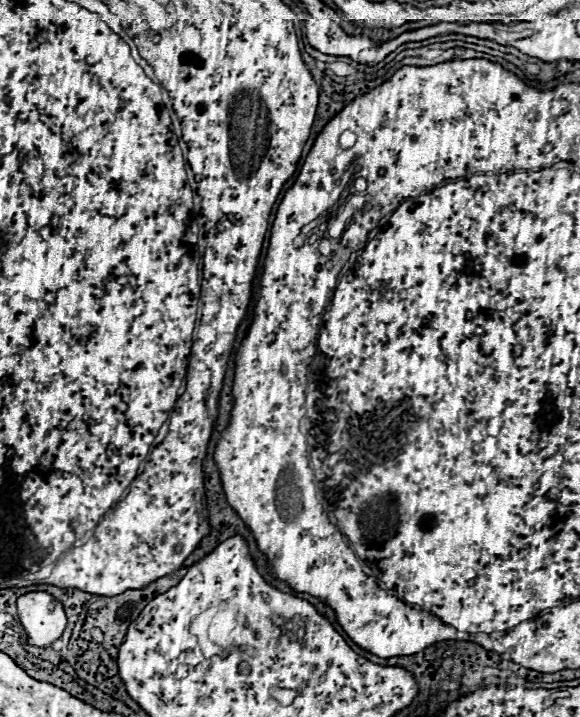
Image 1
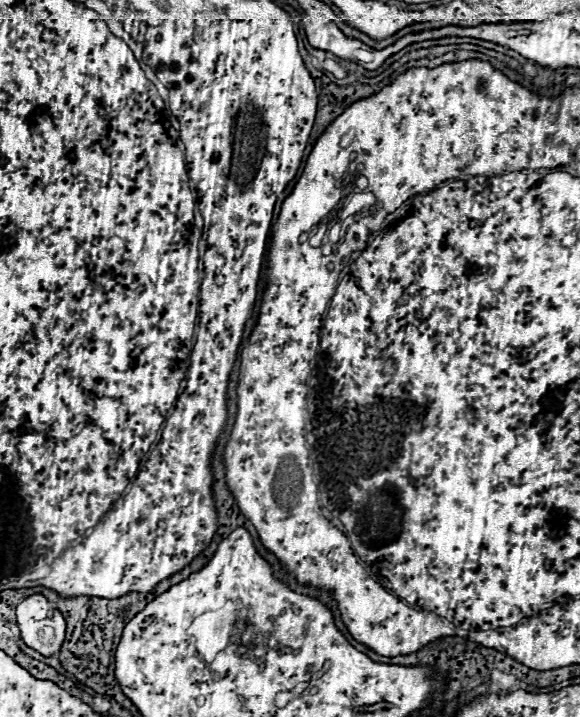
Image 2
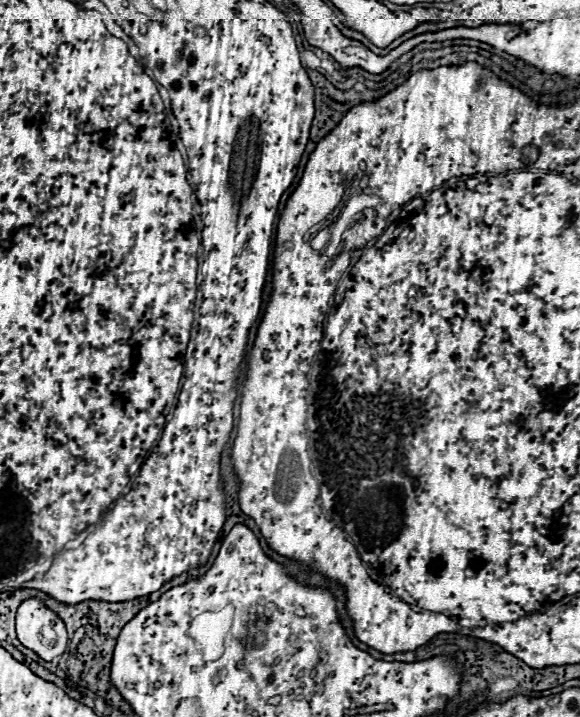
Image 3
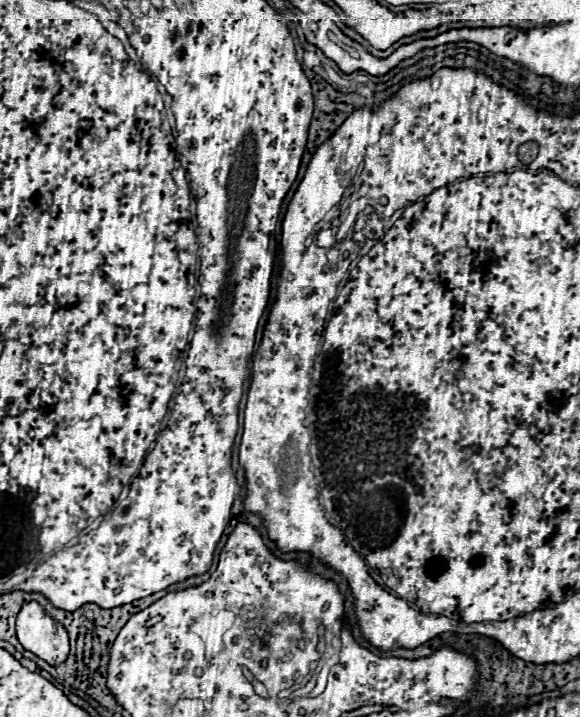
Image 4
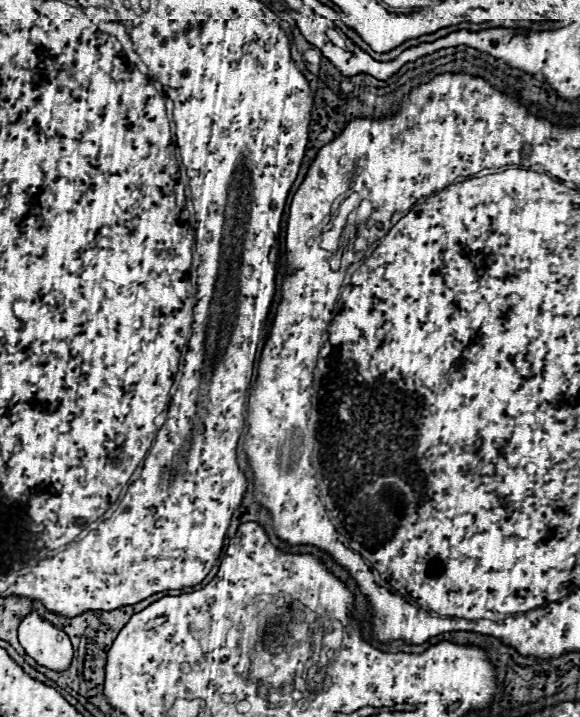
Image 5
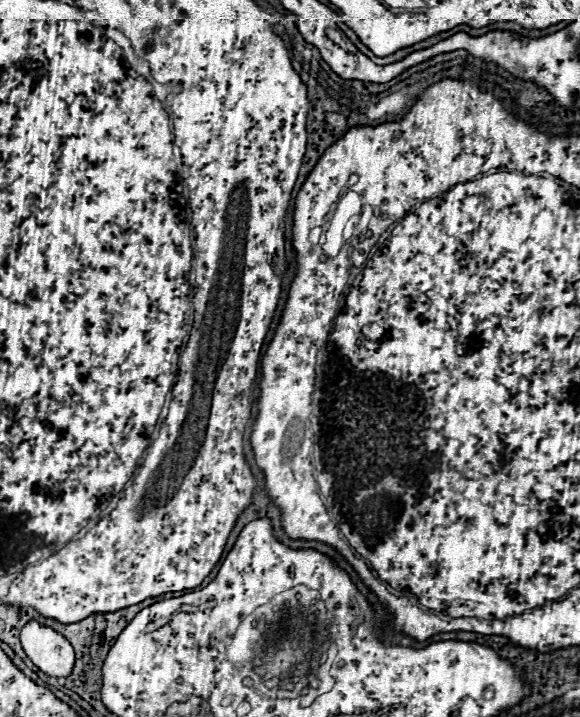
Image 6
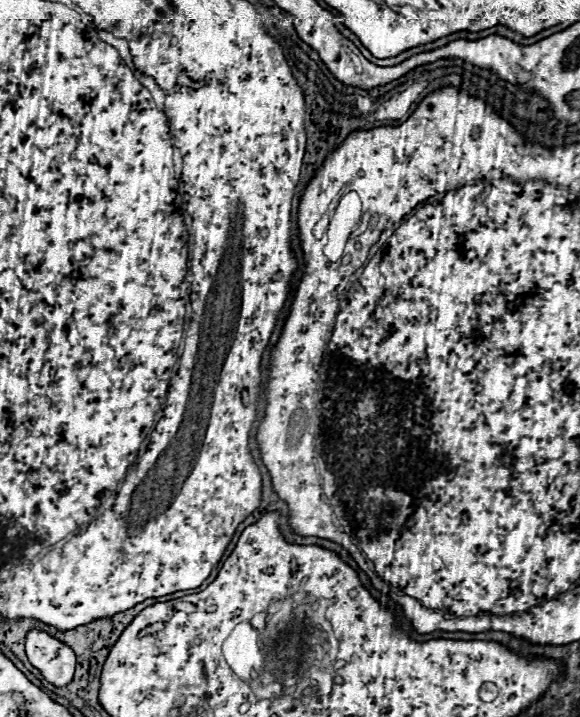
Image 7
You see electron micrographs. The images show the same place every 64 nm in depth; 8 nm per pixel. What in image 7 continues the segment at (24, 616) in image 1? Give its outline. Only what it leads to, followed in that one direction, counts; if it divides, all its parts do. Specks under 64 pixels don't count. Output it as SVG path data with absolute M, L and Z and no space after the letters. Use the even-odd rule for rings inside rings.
M30 630L26 636L26 654L32 666L38 668L50 684L64 688L72 682L76 656L64 642L46 632Z

